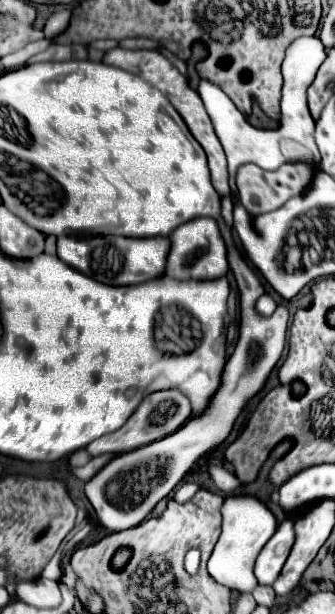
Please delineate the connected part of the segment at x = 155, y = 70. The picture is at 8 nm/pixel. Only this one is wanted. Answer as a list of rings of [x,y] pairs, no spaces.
[[[110,49],[106,55],[104,55],[104,63],[106,65],[112,65],[112,67],[120,67],[124,71],[130,71],[134,75],[140,75],[142,79],[146,79],[150,85],[154,85],[158,91],[162,91],[168,101],[174,105],[174,109],[182,115],[182,119],[186,121],[190,133],[194,135],[194,139],[204,147],[206,155],[208,155],[208,167],[210,167],[210,173],[212,173],[212,185],[216,189],[216,193],[220,197],[230,197],[230,185],[228,185],[228,165],[226,165],[226,153],[212,129],[212,123],[210,123],[210,117],[202,105],[202,99],[200,95],[190,89],[186,77],[164,57],[160,55],[158,51],[148,51],[148,49],[138,49],[138,51],[130,51],[130,49]]]

